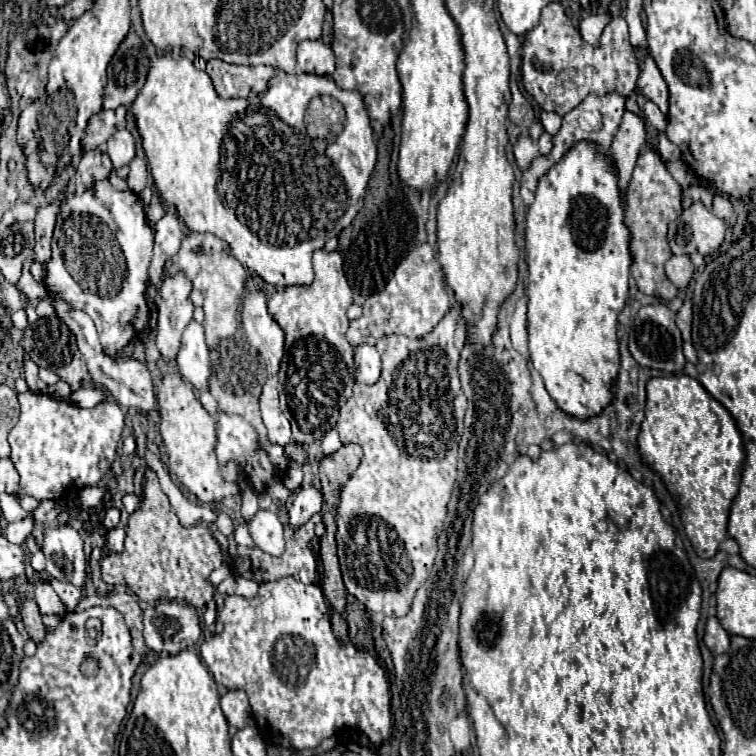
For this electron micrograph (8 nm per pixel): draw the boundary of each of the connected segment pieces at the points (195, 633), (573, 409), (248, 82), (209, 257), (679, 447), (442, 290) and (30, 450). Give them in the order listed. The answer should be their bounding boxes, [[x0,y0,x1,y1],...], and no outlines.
[[143,602,201,654],[527,142,631,420],[205,60,273,98],[165,232,253,348],[637,374,745,558],[347,244,451,346],[9,392,123,502]]

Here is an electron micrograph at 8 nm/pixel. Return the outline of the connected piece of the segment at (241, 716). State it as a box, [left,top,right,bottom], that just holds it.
[221,690,251,728]

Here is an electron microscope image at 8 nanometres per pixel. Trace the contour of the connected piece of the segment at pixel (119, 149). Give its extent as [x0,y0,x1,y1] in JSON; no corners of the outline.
[105,130,135,170]

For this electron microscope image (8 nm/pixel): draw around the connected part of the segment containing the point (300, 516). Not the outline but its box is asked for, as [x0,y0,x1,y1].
[289,486,323,526]

